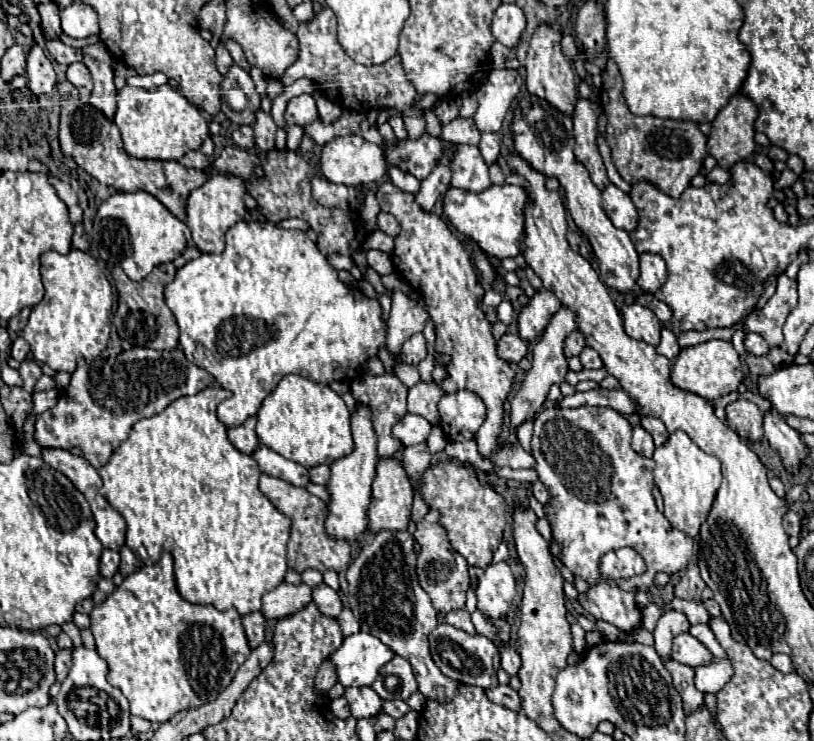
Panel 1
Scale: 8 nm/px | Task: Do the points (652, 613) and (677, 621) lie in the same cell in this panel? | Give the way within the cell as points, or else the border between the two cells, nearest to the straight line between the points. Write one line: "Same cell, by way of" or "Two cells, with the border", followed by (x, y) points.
Two cells, with the border (653, 633), (655, 631), (659, 618), (661, 618), (661, 616), (665, 614), (665, 612), (668, 612), (670, 609)

